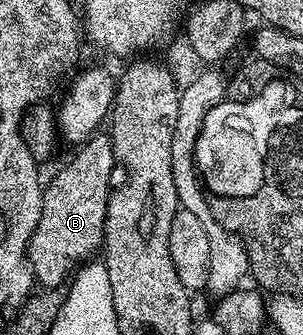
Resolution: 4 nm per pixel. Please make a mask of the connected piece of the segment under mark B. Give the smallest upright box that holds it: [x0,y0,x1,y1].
[33,133,117,288]

